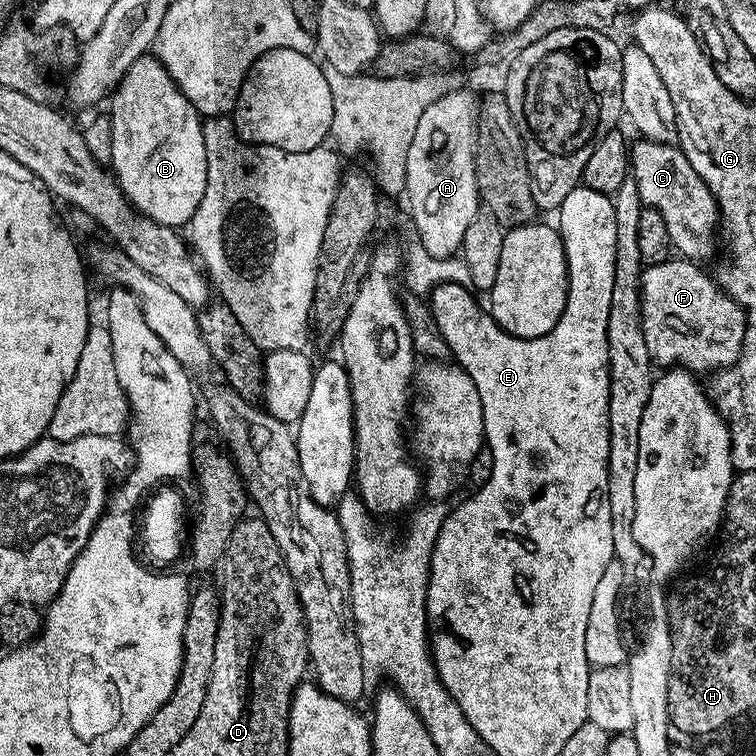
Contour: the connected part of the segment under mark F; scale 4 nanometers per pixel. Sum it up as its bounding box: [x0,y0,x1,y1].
[640,258,746,373]

